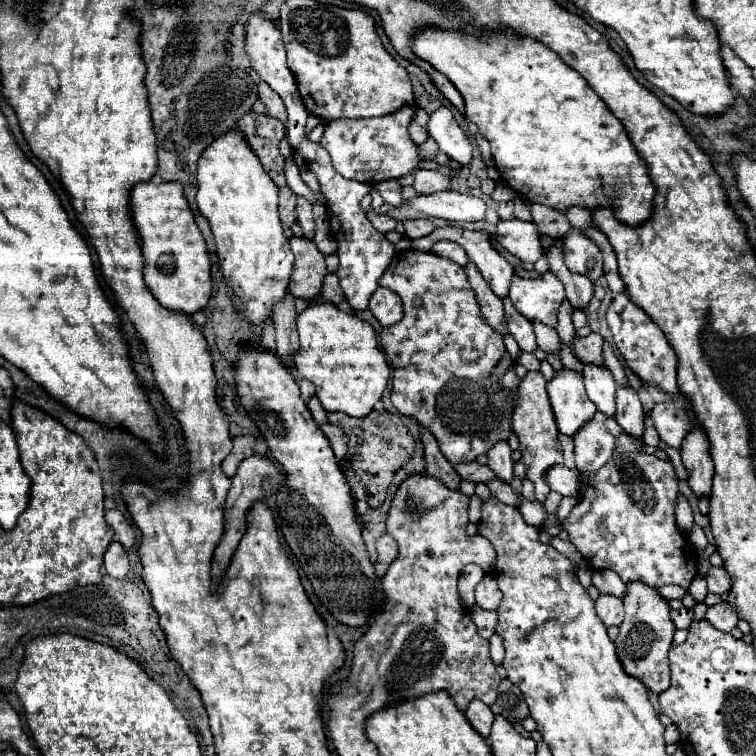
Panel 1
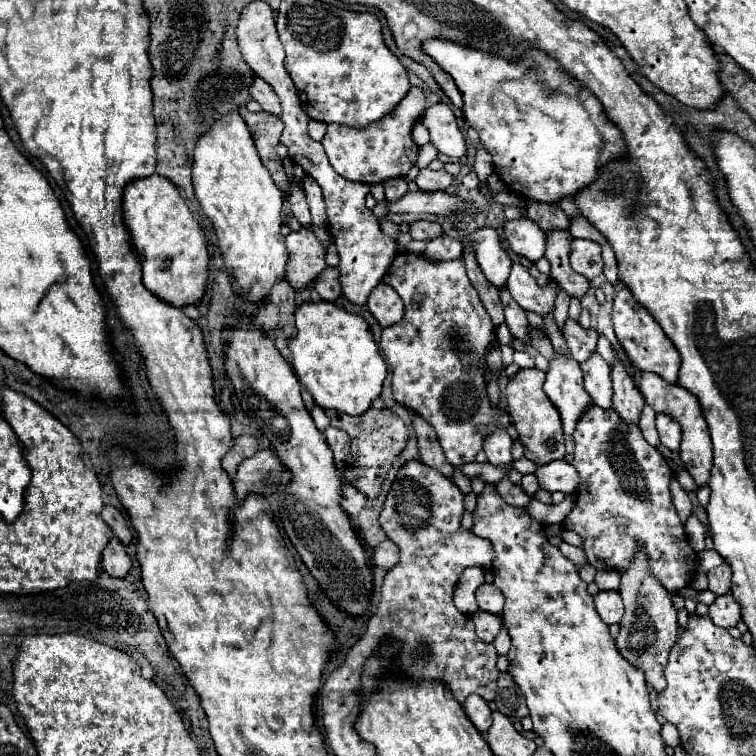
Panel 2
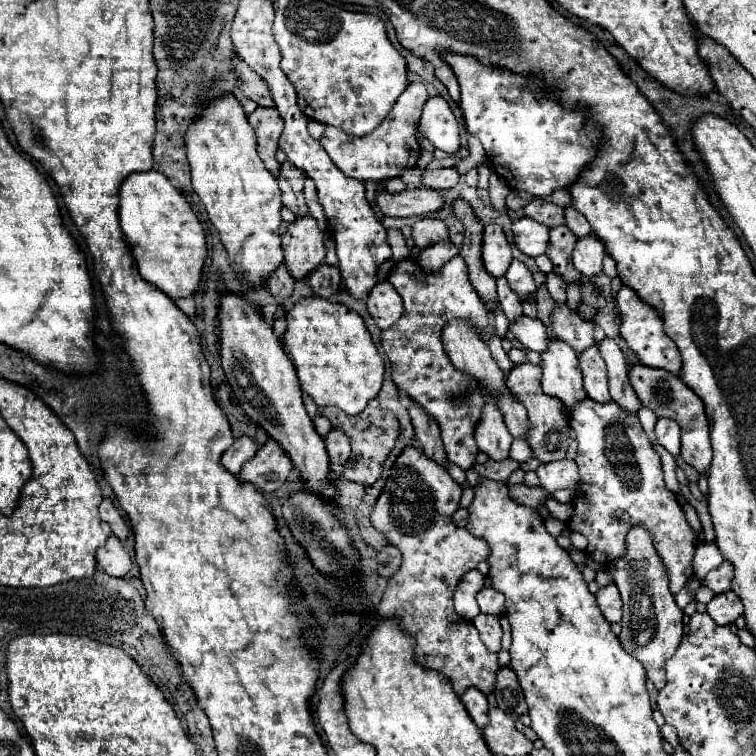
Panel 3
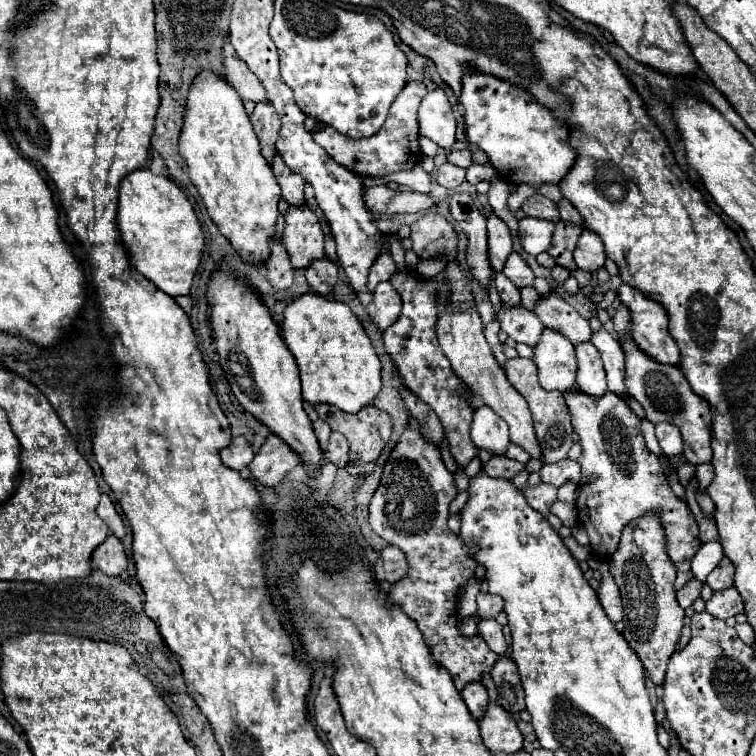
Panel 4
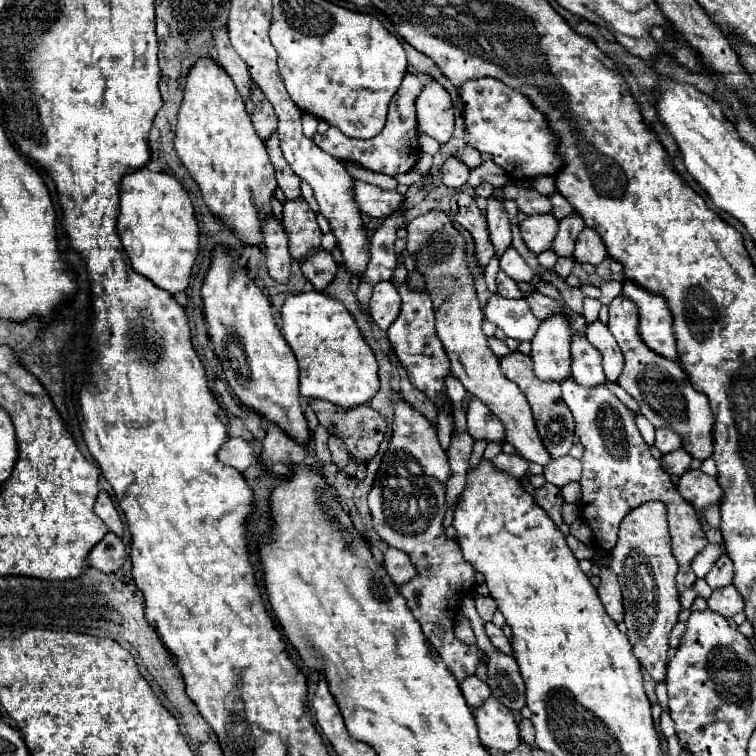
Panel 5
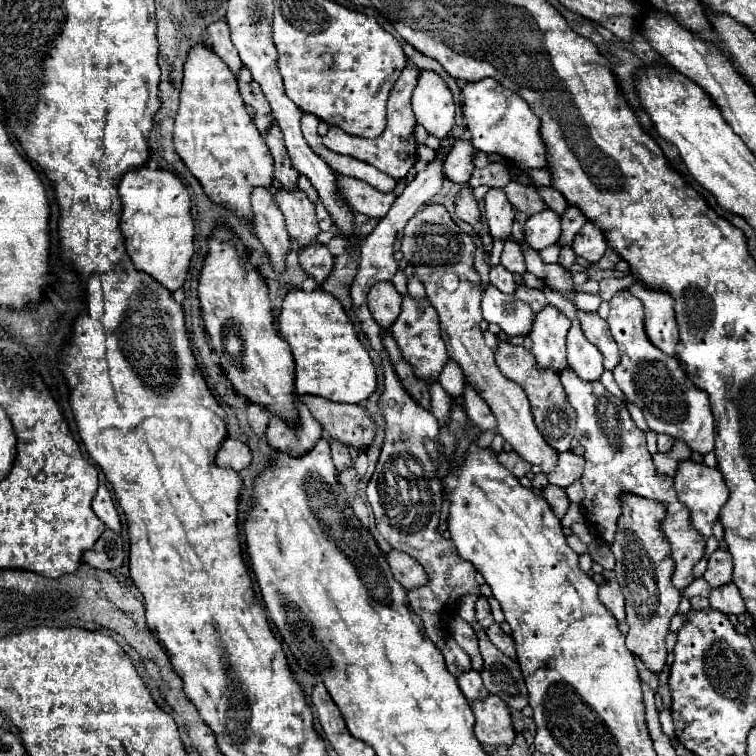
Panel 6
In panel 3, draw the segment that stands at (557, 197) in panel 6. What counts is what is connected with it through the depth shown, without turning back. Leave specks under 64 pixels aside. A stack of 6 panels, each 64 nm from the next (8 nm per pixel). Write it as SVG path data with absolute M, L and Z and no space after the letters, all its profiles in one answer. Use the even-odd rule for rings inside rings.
M572 206L566 208L566 226L570 226L570 230L572 230L578 238L588 236L588 234L594 234L594 230L592 230L590 224L588 224L588 220L586 220L578 210L574 210Z

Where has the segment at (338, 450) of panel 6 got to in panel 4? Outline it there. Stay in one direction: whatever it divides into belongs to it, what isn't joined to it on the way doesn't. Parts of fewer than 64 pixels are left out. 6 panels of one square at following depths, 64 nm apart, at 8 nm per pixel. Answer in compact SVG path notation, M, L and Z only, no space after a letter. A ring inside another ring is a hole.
M332 432L326 454L332 464L336 464L338 468L344 468L348 464L348 440L340 432Z

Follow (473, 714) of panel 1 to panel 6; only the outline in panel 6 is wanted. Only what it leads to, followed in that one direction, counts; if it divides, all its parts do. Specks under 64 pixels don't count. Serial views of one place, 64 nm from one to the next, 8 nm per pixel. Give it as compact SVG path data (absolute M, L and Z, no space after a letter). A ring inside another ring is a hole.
M470 670L470 672L464 672L460 678L458 678L458 684L460 684L460 690L464 692L464 696L472 702L472 700L484 700L488 696L488 690L484 688L482 684L482 678L476 670Z

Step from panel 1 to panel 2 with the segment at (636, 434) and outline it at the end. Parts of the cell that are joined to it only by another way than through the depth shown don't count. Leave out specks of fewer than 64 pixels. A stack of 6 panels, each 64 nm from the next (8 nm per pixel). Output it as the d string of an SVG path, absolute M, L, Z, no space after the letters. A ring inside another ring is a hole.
M616 354L616 364L612 368L612 382L614 382L614 398L612 398L612 408L618 412L618 416L628 422L628 424L638 424L642 408L644 408L644 398L640 396L640 390L636 384L630 380L630 376L624 370L622 360Z

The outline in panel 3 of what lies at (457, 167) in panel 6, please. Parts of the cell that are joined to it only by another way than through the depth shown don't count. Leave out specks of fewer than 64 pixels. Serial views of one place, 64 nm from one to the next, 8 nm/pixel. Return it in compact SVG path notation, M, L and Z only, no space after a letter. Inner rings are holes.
M442 168L442 170L422 170L422 184L432 190L446 190L456 186L460 180L460 174L454 168Z

